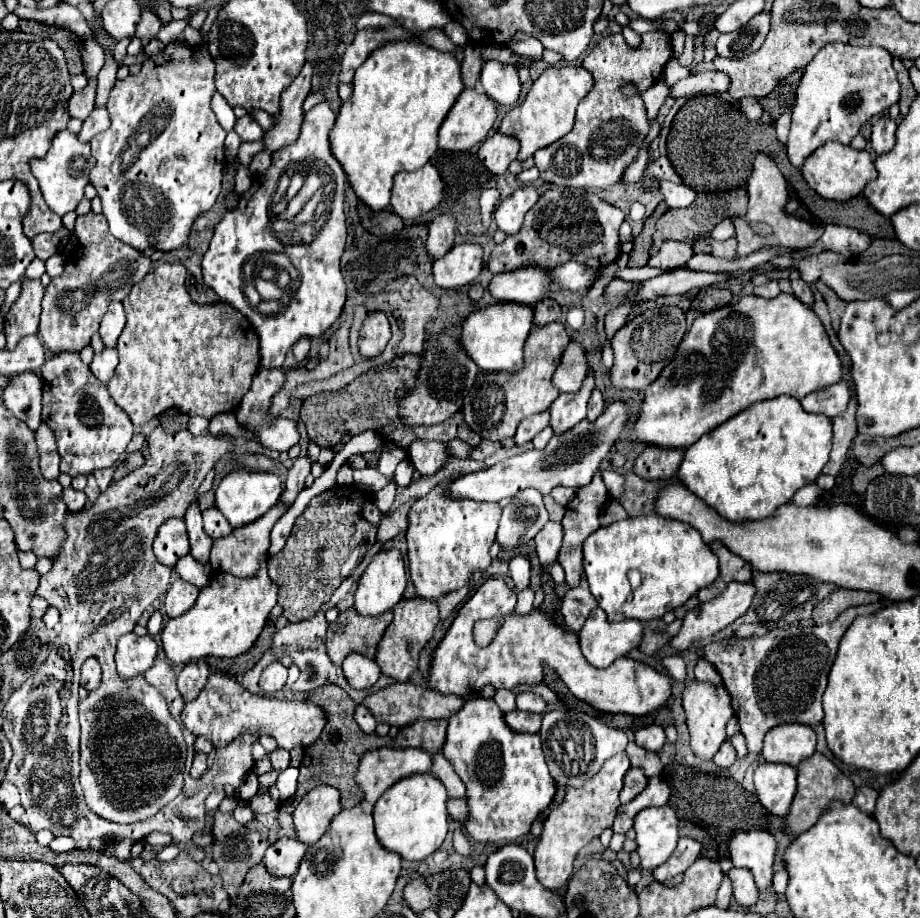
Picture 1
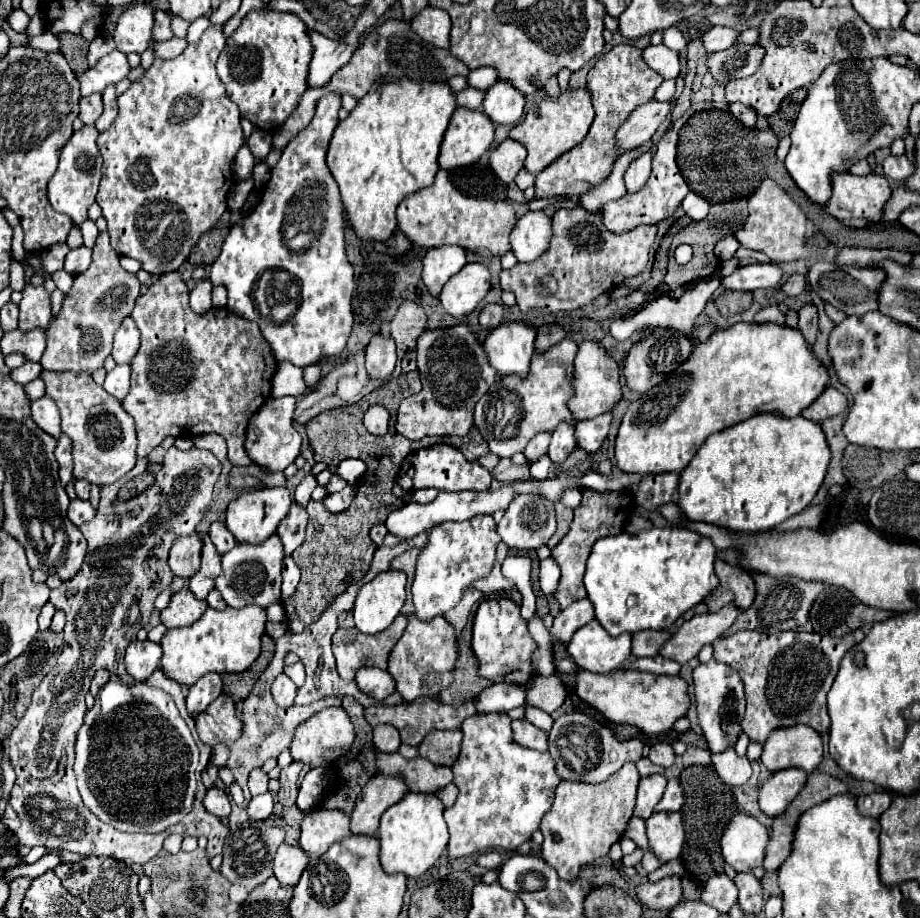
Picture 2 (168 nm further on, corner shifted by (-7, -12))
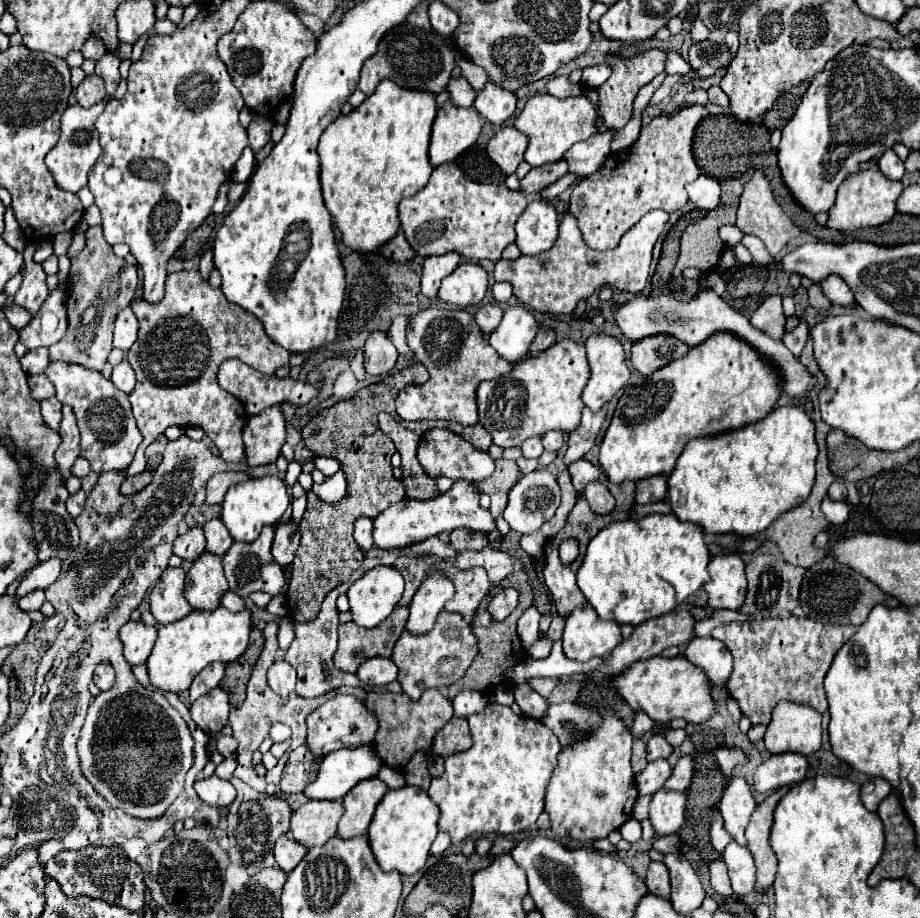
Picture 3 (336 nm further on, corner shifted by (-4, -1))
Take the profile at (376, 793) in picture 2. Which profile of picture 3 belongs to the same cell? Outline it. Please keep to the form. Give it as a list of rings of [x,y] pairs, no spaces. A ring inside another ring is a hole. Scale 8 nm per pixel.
[[[366,779],[360,781],[346,797],[344,797],[344,815],[338,823],[338,837],[350,839],[356,835],[366,835],[368,825],[372,821],[374,809],[378,801],[388,791],[386,783],[380,779]]]

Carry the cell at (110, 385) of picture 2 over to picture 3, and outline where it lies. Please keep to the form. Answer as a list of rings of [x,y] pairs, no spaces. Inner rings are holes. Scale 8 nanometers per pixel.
[[[122,361],[120,365],[114,367],[112,383],[114,383],[120,391],[124,391],[124,393],[132,393],[134,385],[136,385],[136,375],[134,375],[134,369],[130,367],[128,361]]]

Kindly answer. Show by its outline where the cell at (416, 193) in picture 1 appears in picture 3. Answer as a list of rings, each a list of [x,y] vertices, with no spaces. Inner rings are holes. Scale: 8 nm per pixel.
[[[444,163],[432,171],[424,189],[400,201],[398,211],[402,231],[418,255],[430,257],[456,251],[466,259],[488,259],[496,263],[504,247],[514,243],[514,223],[526,207],[528,199],[522,191],[510,191],[504,183],[474,183],[466,179],[456,163]]]

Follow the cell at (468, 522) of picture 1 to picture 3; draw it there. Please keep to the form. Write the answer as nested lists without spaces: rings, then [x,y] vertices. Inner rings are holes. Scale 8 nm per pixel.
[[[440,571],[428,573],[424,583],[418,587],[412,603],[408,605],[410,617],[406,629],[412,635],[428,633],[434,627],[438,613],[444,609],[444,603],[452,595],[454,595],[454,585],[448,577],[444,577]]]

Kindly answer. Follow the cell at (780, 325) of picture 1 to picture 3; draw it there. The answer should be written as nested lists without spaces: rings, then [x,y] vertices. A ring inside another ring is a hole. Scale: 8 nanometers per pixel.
[[[716,333],[716,335],[712,335],[708,341],[704,341],[702,345],[692,347],[686,357],[680,357],[680,359],[676,359],[676,361],[670,361],[668,365],[664,365],[662,369],[658,369],[656,373],[652,373],[652,375],[648,375],[648,377],[638,375],[638,377],[632,377],[632,379],[628,381],[628,385],[626,385],[626,389],[624,389],[624,395],[618,399],[618,405],[616,405],[612,423],[610,423],[610,427],[608,427],[602,443],[600,443],[600,453],[598,453],[600,467],[602,467],[602,471],[606,473],[608,481],[610,481],[610,483],[616,483],[616,485],[620,485],[620,483],[624,483],[624,481],[634,481],[634,483],[636,483],[636,481],[640,481],[640,479],[654,477],[654,475],[670,475],[672,469],[674,469],[674,465],[676,465],[676,459],[680,457],[684,445],[686,445],[690,439],[694,439],[694,437],[718,435],[718,433],[726,433],[726,431],[734,431],[734,429],[738,429],[738,427],[744,427],[744,425],[750,425],[750,423],[760,421],[768,411],[774,409],[774,403],[778,401],[780,393],[782,393],[780,375],[776,373],[776,369],[774,369],[768,361],[764,361],[764,359],[760,357],[760,353],[756,353],[748,343],[744,343],[742,339],[738,339],[738,337],[732,335],[732,333]]]

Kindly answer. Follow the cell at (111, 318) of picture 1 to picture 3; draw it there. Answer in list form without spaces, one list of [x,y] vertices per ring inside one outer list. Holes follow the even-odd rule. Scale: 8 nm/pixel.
[[[130,307],[122,309],[116,317],[116,329],[114,329],[114,347],[128,351],[138,335],[138,321]]]

